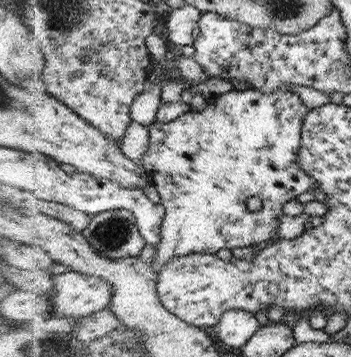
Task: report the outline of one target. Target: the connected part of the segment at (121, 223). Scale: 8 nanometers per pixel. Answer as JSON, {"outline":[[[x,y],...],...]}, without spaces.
{"outline":[[[127,208],[94,216],[92,224],[83,233],[102,256],[111,259],[140,257],[148,245],[135,212]]]}

